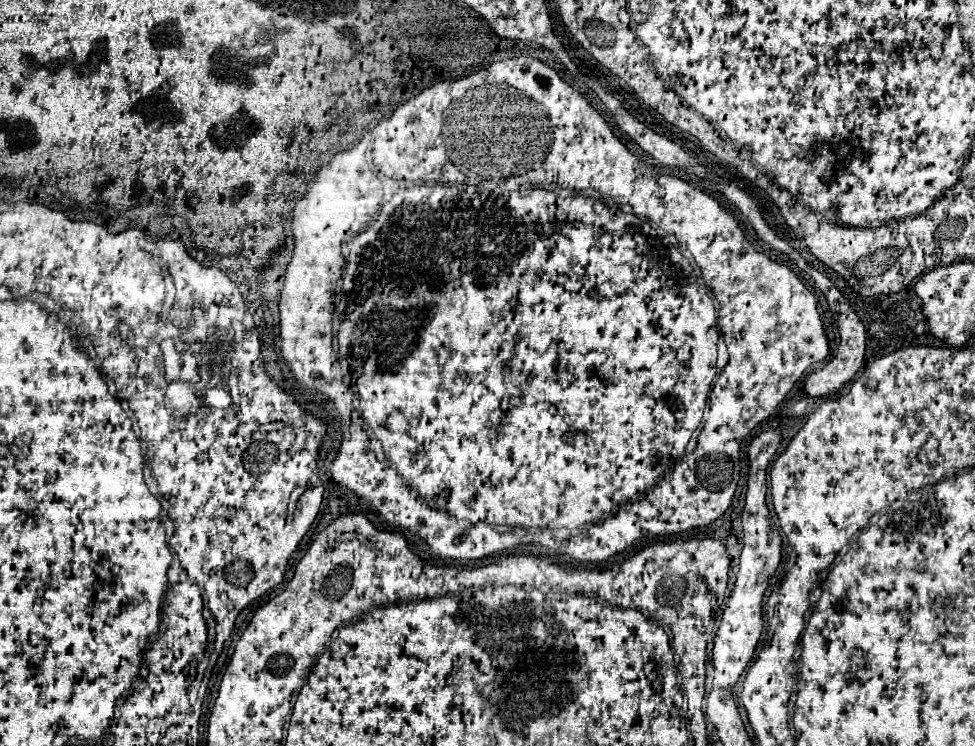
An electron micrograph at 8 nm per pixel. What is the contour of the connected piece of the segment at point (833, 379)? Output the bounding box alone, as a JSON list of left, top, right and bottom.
[805,307,867,397]

